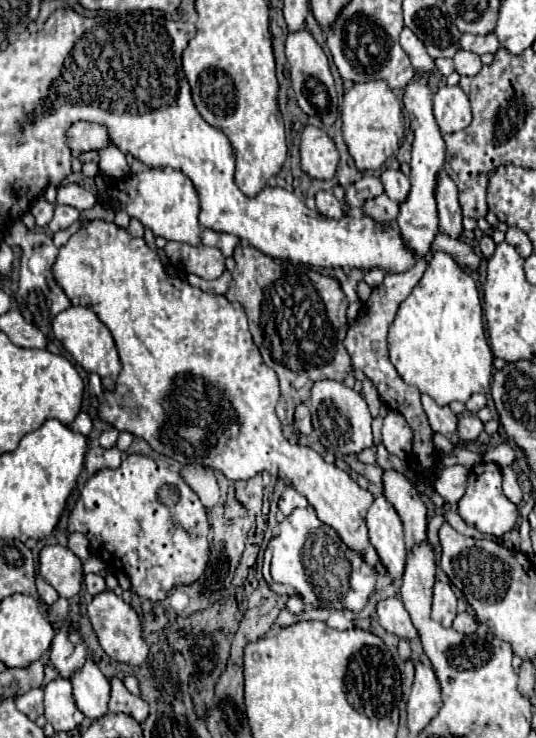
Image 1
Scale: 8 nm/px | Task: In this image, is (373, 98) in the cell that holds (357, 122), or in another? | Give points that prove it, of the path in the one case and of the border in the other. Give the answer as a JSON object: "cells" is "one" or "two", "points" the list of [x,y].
{"cells":"one","points":[[362,110]]}

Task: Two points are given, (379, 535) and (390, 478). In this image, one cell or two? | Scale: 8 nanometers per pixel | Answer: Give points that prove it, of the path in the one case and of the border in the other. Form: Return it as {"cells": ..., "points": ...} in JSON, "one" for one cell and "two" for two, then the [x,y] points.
{"cells":"two","points":[[383,496],[394,506],[402,520],[407,552]]}

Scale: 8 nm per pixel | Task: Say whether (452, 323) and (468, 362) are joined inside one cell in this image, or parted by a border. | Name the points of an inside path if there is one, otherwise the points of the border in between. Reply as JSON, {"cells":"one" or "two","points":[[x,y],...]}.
{"cells":"one","points":[[454,335],[468,359]]}

